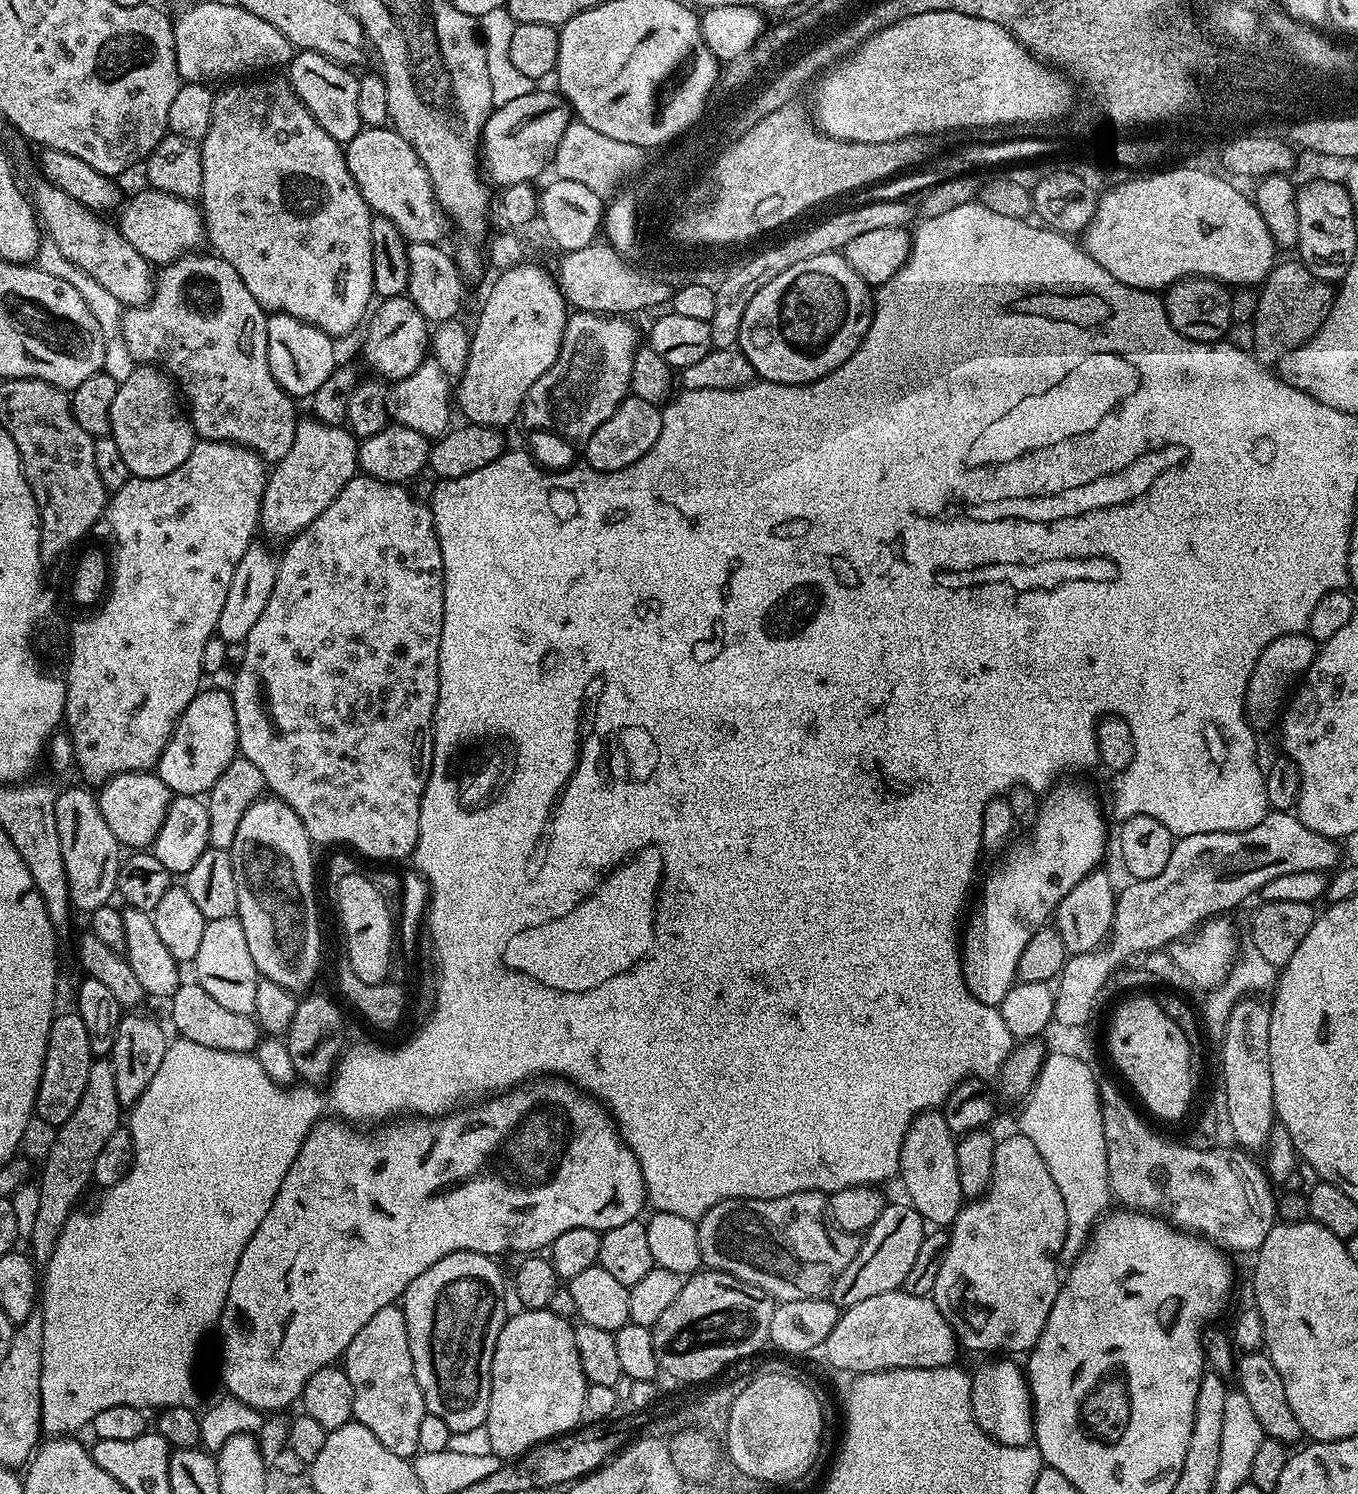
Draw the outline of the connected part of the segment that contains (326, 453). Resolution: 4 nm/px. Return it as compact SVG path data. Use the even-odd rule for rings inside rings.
M307 419L297 423L294 446L290 446L286 458L275 464L264 481L258 528L268 536L277 536L281 542L310 526L358 472L358 441L347 427Z

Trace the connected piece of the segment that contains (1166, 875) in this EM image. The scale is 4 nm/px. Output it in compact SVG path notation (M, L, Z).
M1269 811L1262 822L1258 822L1258 826L1250 826L1250 830L1203 832L1179 837L1173 843L1170 862L1166 862L1162 874L1155 878L1132 880L1124 889L1119 889L1112 931L1107 943L1094 952L1069 955L1054 988L1056 1001L1052 1019L1064 1021L1065 1024L1080 1024L1089 1016L1097 989L1103 988L1103 983L1110 978L1113 971L1127 965L1131 956L1139 957L1156 949L1167 949L1175 942L1184 940L1189 934L1195 933L1205 921L1230 913L1228 911L1238 907L1247 896L1255 897L1260 888L1270 882L1270 878L1278 878L1282 874L1302 874L1302 870L1331 873L1341 863L1340 848L1336 844L1339 843L1333 837L1318 834L1310 830L1310 826L1302 826L1300 819L1292 812L1273 811Z

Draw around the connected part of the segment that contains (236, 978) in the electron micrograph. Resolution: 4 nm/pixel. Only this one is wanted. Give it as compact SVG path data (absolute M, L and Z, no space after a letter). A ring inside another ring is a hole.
M227 916L207 921L202 930L202 942L194 961L195 979L222 1006L238 1014L254 1013L254 997L258 991L258 973L254 958L250 958L250 946L246 946L246 930L242 930L239 916Z

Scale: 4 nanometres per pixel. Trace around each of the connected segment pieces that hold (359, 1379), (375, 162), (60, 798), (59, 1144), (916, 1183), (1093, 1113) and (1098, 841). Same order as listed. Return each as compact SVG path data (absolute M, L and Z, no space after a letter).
M391 1304L378 1310L378 1314L354 1334L350 1346L344 1351L342 1367L350 1378L350 1386L354 1386L352 1420L366 1426L390 1454L415 1457L420 1452L418 1434L426 1409L418 1378L414 1378L403 1307Z
M391 126L361 127L360 132L354 134L354 138L350 138L348 144L343 145L343 149L346 166L358 186L362 198L375 215L394 222L394 226L398 226L398 230L408 244L440 244L443 241L444 231L450 228L450 221L436 201L430 174L426 174L426 166L422 166L418 154L412 149L410 142L406 142L406 138L402 138L402 134L398 134L396 129Z
M68 788L65 792L61 791L56 797L54 818L58 826L58 842L62 842L62 862L66 862L66 878L70 886L72 908L81 908L84 914L90 914L105 907L111 901L108 899L117 895L116 883L122 861L122 846L118 838L114 838L110 826L106 826L106 818L102 818L97 793L87 792L84 788Z
M93 1059L90 1066L90 1074L86 1074L86 1090L82 1090L82 1099L74 1109L74 1114L66 1118L66 1122L55 1129L56 1137L52 1140L52 1145L48 1148L48 1157L44 1160L44 1169L40 1172L38 1187L42 1203L38 1206L38 1215L34 1222L34 1230L30 1237L30 1255L33 1261L46 1262L54 1254L54 1246L58 1242L58 1234L62 1234L62 1226L71 1215L72 1208L66 1204L72 1203L77 1196L84 1192L84 1187L92 1184L92 1171L94 1162L98 1159L98 1154L102 1151L102 1145L110 1139L110 1134L122 1126L122 1116L120 1120L122 1106L118 1102L118 1090L114 1090L114 1066L111 1059Z
M940 1110L921 1112L908 1127L902 1142L898 1180L904 1183L908 1191L907 1203L918 1210L921 1218L932 1226L952 1225L966 1203L962 1186L958 1182L956 1142L957 1137L950 1126L946 1126L946 1118Z
M1053 1052L1045 1055L1044 1064L1040 1067L1040 1073L1036 1079L1036 1085L1032 1087L1026 1099L1023 1101L1024 1109L1020 1112L1020 1128L1019 1135L1030 1138L1030 1142L1034 1142L1034 1146L1038 1146L1038 1154L1042 1154L1042 1162L1046 1162L1046 1170L1050 1170L1050 1178L1054 1178L1054 1186L1058 1186L1058 1191L1062 1194L1062 1202L1066 1202L1066 1222L1068 1223L1068 1233L1064 1239L1064 1245L1060 1251L1060 1260L1071 1262L1080 1255L1080 1251L1088 1245L1088 1238L1093 1228L1096 1227L1098 1221L1109 1211L1110 1205L1110 1189L1108 1186L1108 1167L1106 1166L1106 1134L1102 1126L1102 1110L1100 1109L1100 1090L1098 1087L1098 1079L1091 1072L1092 1069L1087 1063L1078 1061L1077 1058L1070 1058L1067 1054Z
M1057 783L1039 801L1038 807L1034 813L1034 819L1030 825L1032 831L1032 841L1029 844L1016 844L1004 857L1001 858L998 868L989 874L984 880L984 905L981 906L980 912L976 912L972 917L967 917L966 923L962 928L962 963L964 966L964 980L966 986L970 990L970 994L974 994L974 998L978 998L978 1002L986 1002L987 1004L999 1005L1002 998L1006 998L1010 982L1017 979L1016 962L1026 950L1026 942L1030 942L1030 938L1042 927L1049 923L1050 917L1055 913L1056 908L1062 902L1062 898L1066 894L1070 894L1070 890L1074 890L1074 886L1078 886L1078 882L1082 882L1082 878L1086 878L1091 872L1097 871L1101 867L1100 859L1104 856L1104 847L1108 844L1108 824L1104 821L1104 812L1100 809L1100 804L1087 792L1084 788L1079 788L1076 784L1060 784Z

